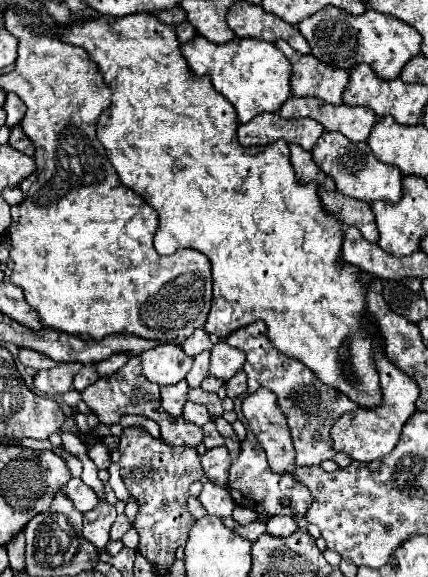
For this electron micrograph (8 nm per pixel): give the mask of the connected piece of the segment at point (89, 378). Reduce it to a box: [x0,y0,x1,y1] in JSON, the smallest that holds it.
[74,364,100,392]

